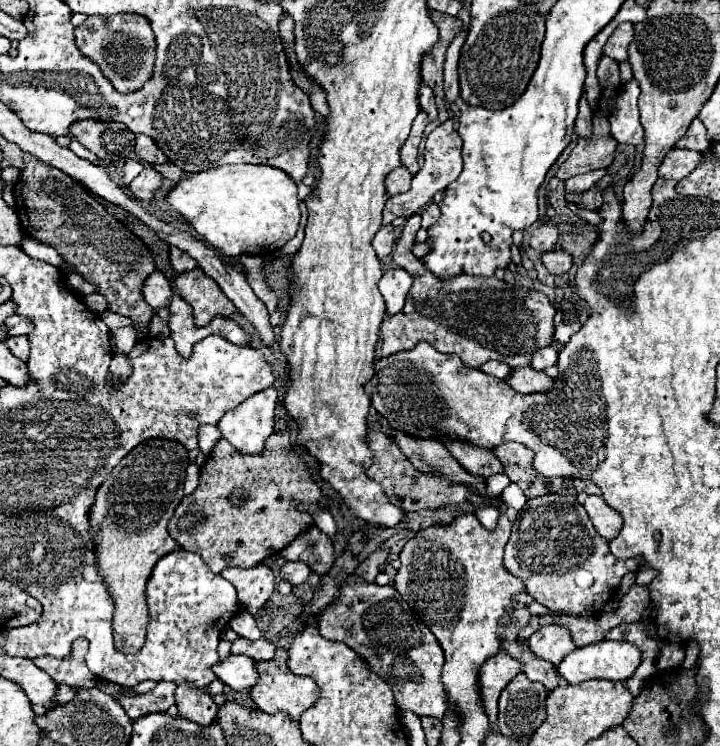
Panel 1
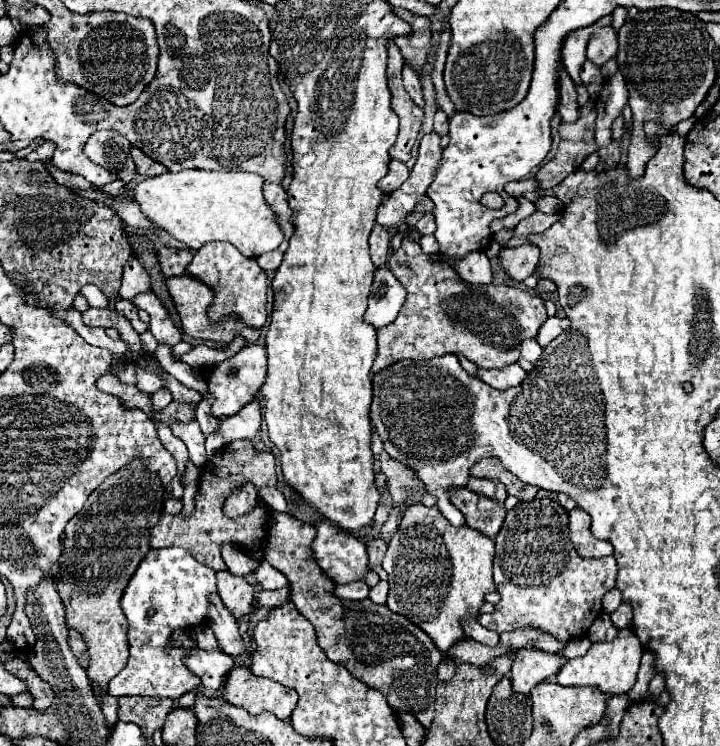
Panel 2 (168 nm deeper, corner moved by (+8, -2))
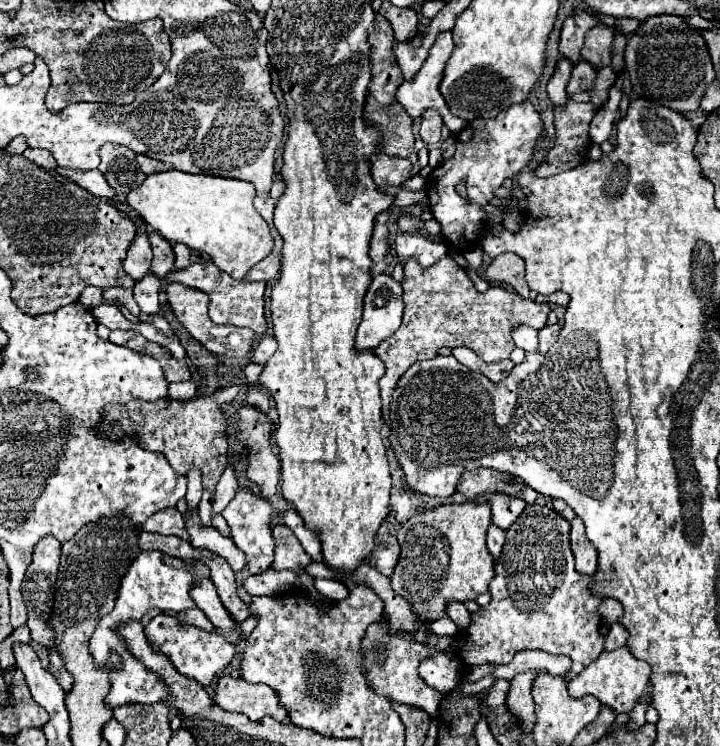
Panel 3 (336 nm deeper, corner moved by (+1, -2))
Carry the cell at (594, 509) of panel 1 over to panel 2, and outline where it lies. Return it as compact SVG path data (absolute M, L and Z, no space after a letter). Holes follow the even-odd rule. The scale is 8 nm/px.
M575 508L569 512L569 538L571 538L577 554L583 558L611 556L613 546L609 542L593 538L589 524L591 524L591 518L583 510Z

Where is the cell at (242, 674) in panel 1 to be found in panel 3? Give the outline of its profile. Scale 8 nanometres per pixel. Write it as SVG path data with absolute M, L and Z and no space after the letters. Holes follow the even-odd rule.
M158 614L150 620L150 624L146 626L144 632L146 632L146 638L150 642L154 642L160 648L160 652L170 658L170 662L176 666L176 670L180 674L200 682L202 686L210 686L234 658L234 646L230 642L226 642L220 634L182 624L176 620L176 616Z

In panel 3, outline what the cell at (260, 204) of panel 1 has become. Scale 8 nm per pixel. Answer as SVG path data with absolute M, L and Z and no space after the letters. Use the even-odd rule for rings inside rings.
M170 170L170 172L146 176L140 188L132 190L126 196L126 202L134 210L138 210L144 222L150 228L154 228L158 234L162 234L168 242L172 244L182 242L190 246L192 250L206 252L218 264L218 268L226 270L232 278L242 278L256 262L266 258L274 248L274 238L272 238L272 232L266 220L254 210L254 196L256 196L256 188L244 180L206 176L206 174L186 174L180 170Z

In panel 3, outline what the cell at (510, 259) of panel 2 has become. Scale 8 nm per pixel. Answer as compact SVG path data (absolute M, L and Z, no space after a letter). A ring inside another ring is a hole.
M500 254L498 258L492 260L492 264L486 268L484 272L484 278L488 282L506 282L510 286L514 286L514 290L526 298L530 288L528 288L528 282L526 282L526 262L518 256L518 254Z

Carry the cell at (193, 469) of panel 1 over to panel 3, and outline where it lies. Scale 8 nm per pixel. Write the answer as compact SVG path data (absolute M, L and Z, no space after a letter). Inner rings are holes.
M166 508L154 516L150 516L142 528L146 532L158 532L158 534L174 534L188 540L188 532L184 528L184 516L176 508Z

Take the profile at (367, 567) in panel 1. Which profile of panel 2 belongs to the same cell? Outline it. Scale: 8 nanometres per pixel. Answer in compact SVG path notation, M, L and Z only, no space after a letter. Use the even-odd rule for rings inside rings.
M373 538L367 542L367 554L369 554L369 560L381 560L383 554L387 550L387 544L381 540L381 538Z

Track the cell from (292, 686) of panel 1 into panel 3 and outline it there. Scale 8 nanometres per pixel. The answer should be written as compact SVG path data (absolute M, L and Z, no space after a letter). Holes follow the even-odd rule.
M224 674L218 680L214 702L230 712L246 714L250 720L258 722L264 716L272 716L278 722L288 718L288 710L280 704L280 696L268 684L250 684L240 676Z

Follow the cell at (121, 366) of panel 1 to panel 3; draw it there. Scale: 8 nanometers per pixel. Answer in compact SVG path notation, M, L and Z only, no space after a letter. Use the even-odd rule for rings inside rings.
M240 386L220 388L212 396L198 396L188 402L160 398L154 402L146 400L130 400L128 404L110 404L104 410L104 422L100 424L100 432L108 434L108 438L124 438L126 434L140 434L138 442L152 452L162 452L170 466L178 474L186 474L190 466L202 470L202 484L206 490L214 492L214 486L228 464L228 440L224 436L224 416L220 406L231 402L238 394ZM110 422L110 430L108 430Z

